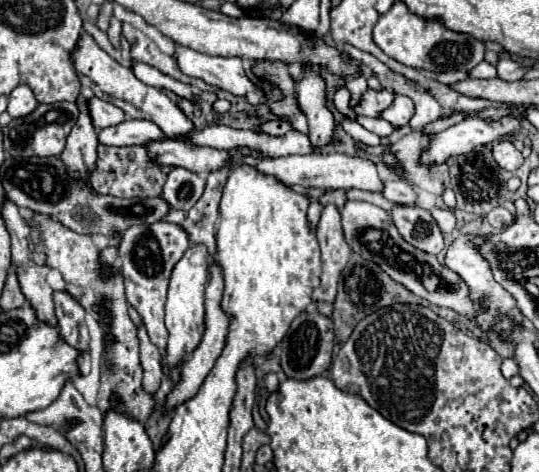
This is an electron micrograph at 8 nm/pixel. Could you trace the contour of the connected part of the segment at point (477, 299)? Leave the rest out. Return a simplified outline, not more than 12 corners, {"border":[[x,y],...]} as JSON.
{"border":[[461,234],[445,266],[469,286],[481,308],[475,324],[491,332],[497,316],[521,326],[517,302],[493,280],[479,248],[483,236]]}

